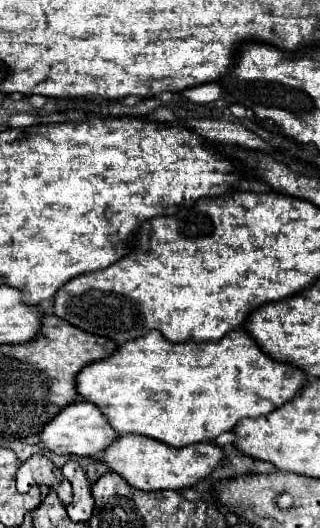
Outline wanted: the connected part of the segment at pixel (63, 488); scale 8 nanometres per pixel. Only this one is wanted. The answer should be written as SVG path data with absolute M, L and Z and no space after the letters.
M34 454L32 458L28 458L26 462L20 464L18 474L16 474L16 482L18 482L18 492L28 492L32 484L48 484L52 488L56 488L58 498L68 504L72 502L70 494L70 482L64 478L62 470L58 470L50 458L42 456L42 454Z

